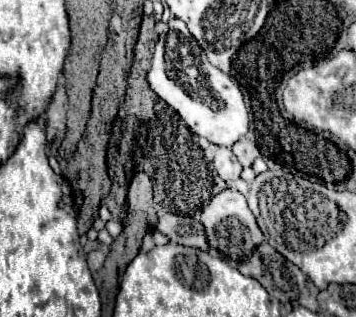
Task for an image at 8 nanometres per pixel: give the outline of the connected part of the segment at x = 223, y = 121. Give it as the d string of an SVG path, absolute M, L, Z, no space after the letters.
M178 18L168 22L166 34L160 34L160 40L156 42L148 82L156 96L174 108L194 134L212 144L230 148L248 134L248 110L236 78L224 74L204 58L204 50Z

